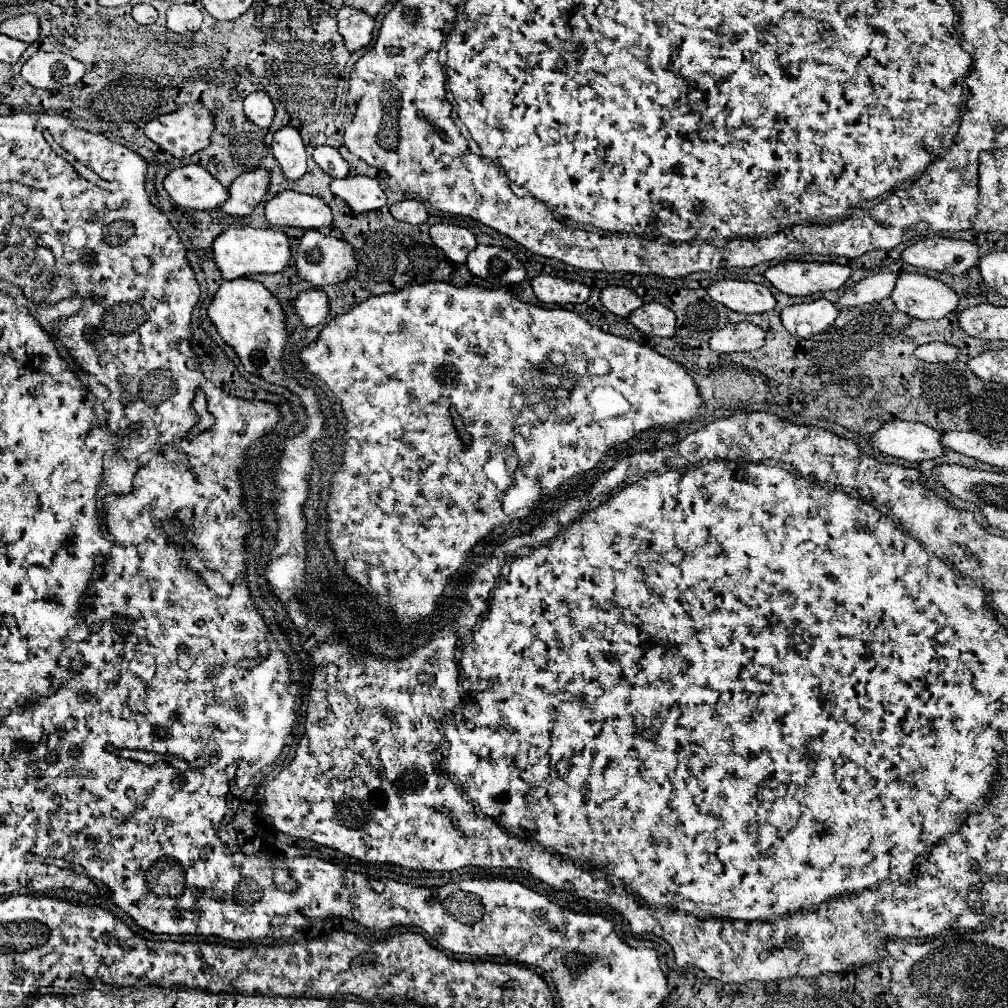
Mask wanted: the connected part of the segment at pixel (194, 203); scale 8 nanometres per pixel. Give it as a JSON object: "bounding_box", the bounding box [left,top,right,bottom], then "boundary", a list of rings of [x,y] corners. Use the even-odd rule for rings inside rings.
{"bounding_box":[164,165,228,209],"boundary":[[[184,165],[174,169],[164,179],[164,189],[186,209],[216,209],[228,199],[228,189],[222,187],[204,167]]]}

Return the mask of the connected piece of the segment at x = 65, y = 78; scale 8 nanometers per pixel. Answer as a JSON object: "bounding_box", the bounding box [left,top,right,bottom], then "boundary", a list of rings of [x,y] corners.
{"bounding_box":[22,53,84,89],"boundary":[[[36,53],[22,65],[22,79],[38,89],[74,85],[84,75],[84,65],[64,53]]]}

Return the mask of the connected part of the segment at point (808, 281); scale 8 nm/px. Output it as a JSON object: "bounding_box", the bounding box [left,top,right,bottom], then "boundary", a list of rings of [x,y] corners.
{"bounding_box":[764,261,852,297],"boundary":[[[784,261],[766,269],[764,277],[782,293],[808,297],[818,291],[836,291],[850,277],[852,269],[838,263],[802,263]]]}

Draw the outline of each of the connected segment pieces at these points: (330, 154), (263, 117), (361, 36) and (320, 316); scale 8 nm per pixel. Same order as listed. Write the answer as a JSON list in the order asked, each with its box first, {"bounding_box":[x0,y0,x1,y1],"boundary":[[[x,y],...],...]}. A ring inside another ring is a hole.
[{"bounding_box":[312,145,350,179],"boundary":[[[330,145],[316,147],[314,153],[312,153],[312,157],[320,165],[320,169],[326,171],[334,179],[340,179],[340,177],[344,179],[348,175],[348,171],[350,171],[350,165],[342,159],[342,155],[338,153],[338,149],[334,149]]]},{"bounding_box":[244,91,274,129],"boundary":[[[264,91],[250,93],[244,99],[244,111],[246,111],[246,117],[262,129],[268,129],[274,119],[274,105],[272,105],[268,93],[264,93]]]},{"bounding_box":[336,7,374,53],"boundary":[[[342,7],[336,15],[336,21],[338,21],[338,31],[344,39],[344,45],[350,53],[366,47],[372,41],[374,19],[370,15],[366,15],[364,11],[358,11],[352,7]]]},{"bounding_box":[292,289,330,327],"boundary":[[[310,289],[310,291],[300,293],[292,301],[292,307],[306,327],[314,327],[314,325],[322,323],[330,311],[328,297],[324,295],[324,291],[318,291],[318,289]]]}]

